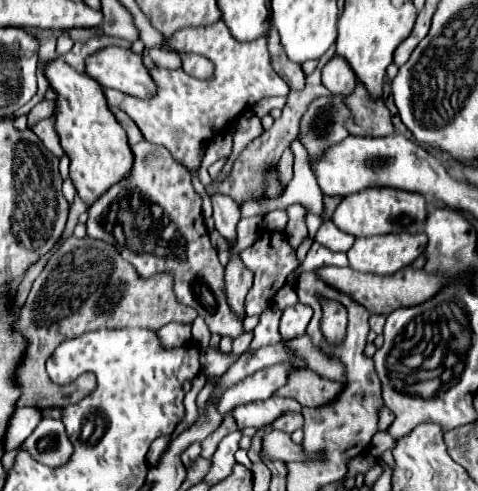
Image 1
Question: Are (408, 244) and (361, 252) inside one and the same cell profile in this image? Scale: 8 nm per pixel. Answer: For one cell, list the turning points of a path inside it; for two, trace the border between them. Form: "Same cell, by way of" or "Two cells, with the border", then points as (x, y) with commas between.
Same cell, by way of (370, 244)

